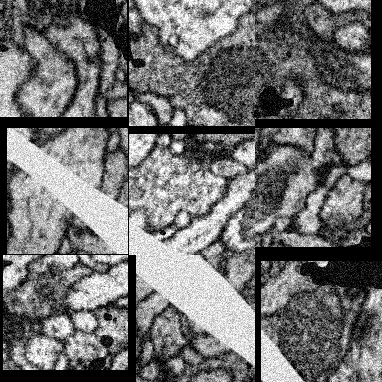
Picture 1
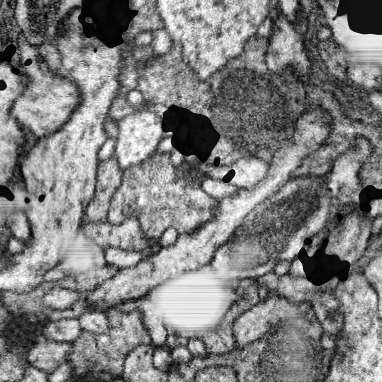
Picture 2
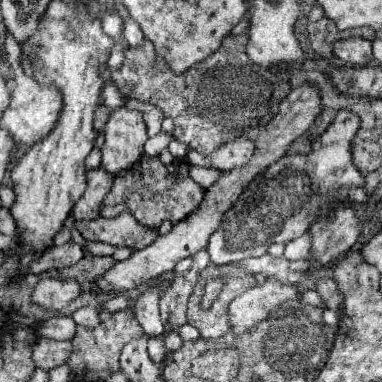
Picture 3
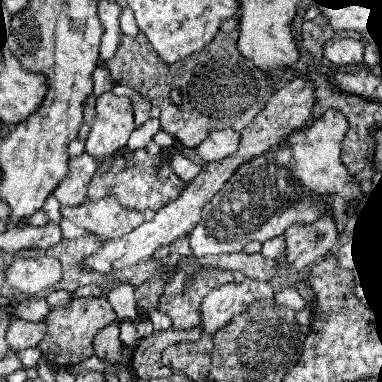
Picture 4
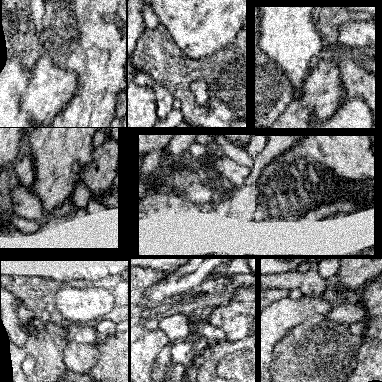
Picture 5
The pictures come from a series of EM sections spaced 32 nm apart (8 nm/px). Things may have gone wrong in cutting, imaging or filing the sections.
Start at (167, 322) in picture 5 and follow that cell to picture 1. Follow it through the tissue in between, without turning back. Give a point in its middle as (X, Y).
(142, 317)

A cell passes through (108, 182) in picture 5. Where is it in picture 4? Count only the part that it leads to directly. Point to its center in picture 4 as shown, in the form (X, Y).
(72, 192)

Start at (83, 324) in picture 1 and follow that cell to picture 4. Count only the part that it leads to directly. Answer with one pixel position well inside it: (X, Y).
(57, 298)

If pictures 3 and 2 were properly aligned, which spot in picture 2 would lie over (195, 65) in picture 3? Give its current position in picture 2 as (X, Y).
(217, 71)

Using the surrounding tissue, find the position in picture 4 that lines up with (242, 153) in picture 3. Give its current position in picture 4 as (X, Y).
(228, 147)

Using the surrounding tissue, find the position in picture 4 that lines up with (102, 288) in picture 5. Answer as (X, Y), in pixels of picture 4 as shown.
(53, 253)

